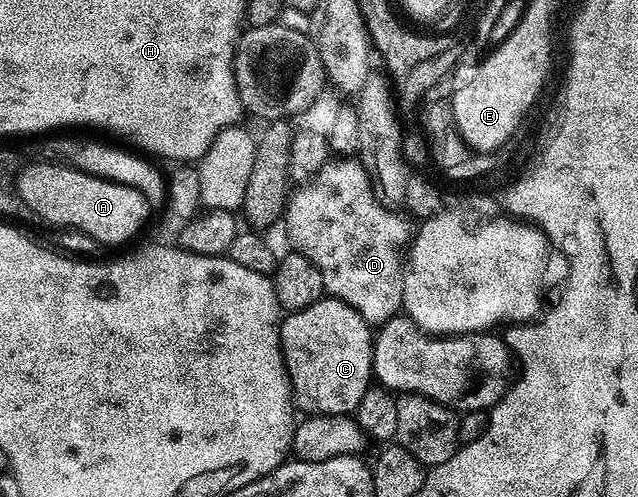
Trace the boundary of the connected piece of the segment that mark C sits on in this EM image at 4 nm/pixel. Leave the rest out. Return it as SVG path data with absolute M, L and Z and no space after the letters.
M325 295L309 307L288 312L279 326L279 338L296 410L303 415L354 414L361 395L373 385L373 329L367 320L349 303Z

